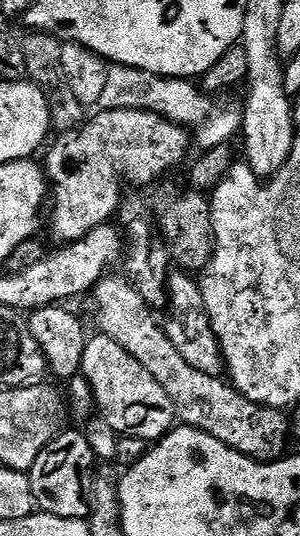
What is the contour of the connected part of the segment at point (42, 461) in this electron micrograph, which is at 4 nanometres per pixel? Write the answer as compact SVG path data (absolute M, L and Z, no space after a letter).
M63 431L35 459L33 468L28 470L35 491L37 508L40 512L59 515L63 519L88 518L92 514L97 496L99 460L93 453L86 434Z

